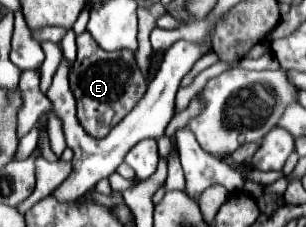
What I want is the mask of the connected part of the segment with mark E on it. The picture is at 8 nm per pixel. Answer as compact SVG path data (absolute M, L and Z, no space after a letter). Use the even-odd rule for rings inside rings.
M89 32L77 36L77 60L69 72L71 92L77 100L77 118L85 132L93 138L105 138L143 98L147 82L141 76L135 56L127 50L105 52L101 50ZM113 108L113 118L107 120L107 112Z

